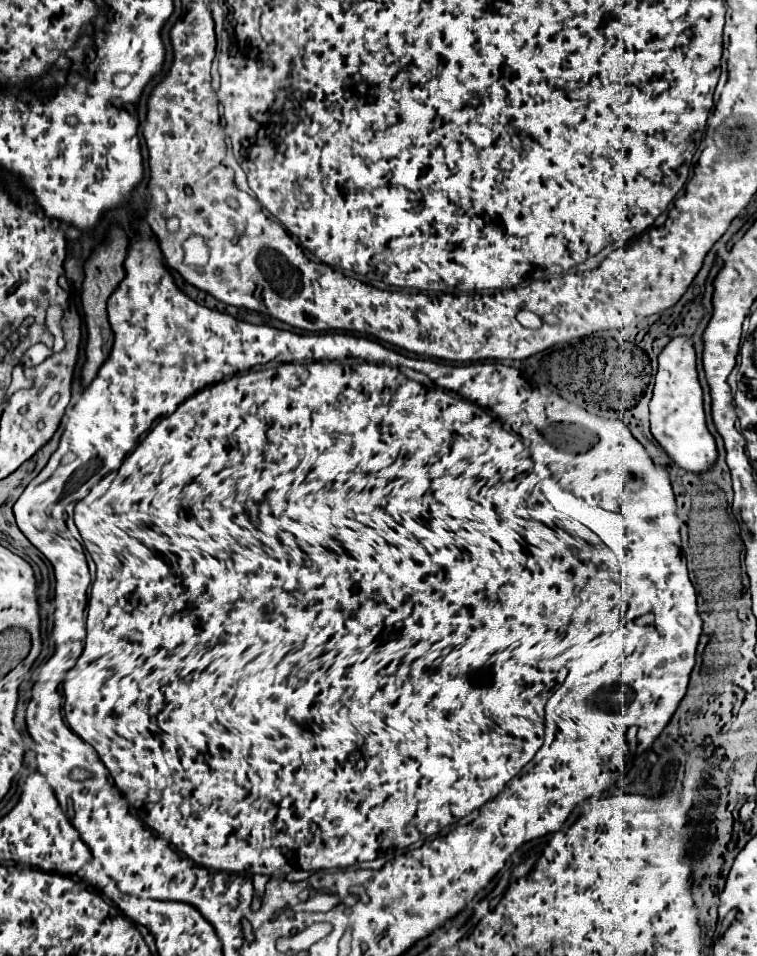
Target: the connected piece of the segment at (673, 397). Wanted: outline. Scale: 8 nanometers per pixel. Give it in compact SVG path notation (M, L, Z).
M672 339L658 355L658 373L654 385L654 397L650 401L650 431L664 453L684 471L702 475L716 465L718 451L714 437L710 435L702 407L702 387L698 383L696 353L688 339Z

